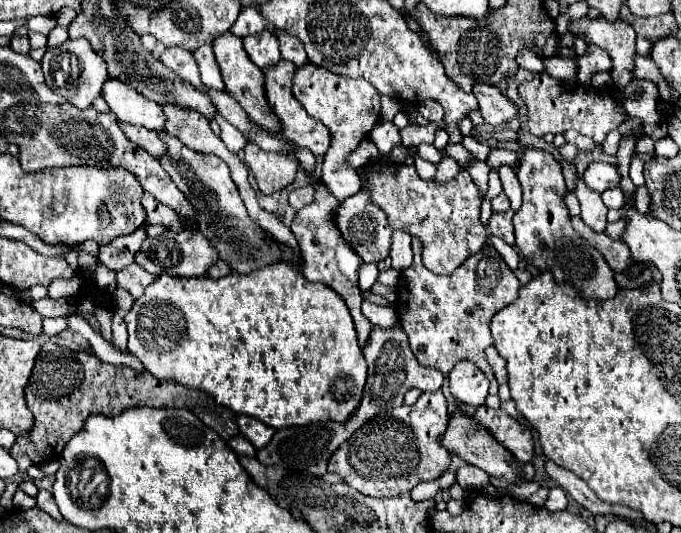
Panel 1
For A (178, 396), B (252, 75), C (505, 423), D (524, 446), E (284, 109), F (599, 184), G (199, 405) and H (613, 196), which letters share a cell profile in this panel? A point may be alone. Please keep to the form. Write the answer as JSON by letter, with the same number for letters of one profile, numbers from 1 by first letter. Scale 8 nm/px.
{"A":1,"B":2,"C":3,"D":3,"E":4,"F":5,"G":1,"H":6}

